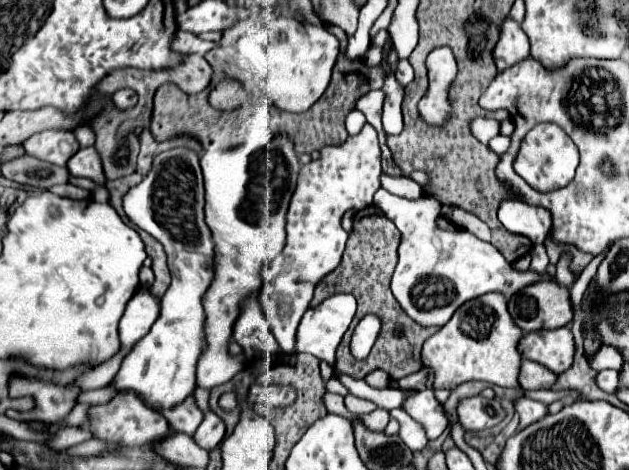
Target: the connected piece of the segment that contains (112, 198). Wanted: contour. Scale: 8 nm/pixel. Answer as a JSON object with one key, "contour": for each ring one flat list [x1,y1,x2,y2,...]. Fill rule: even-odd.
{"contour":[[135,171,135,173,131,173,131,175,123,177,123,179,107,181,107,183,105,183,105,187,107,187,107,191,109,191,109,203,119,211,119,215,123,215,123,209,121,209,121,199,123,199,123,195,127,193,129,187,137,185,141,179,143,179,143,175]]}

